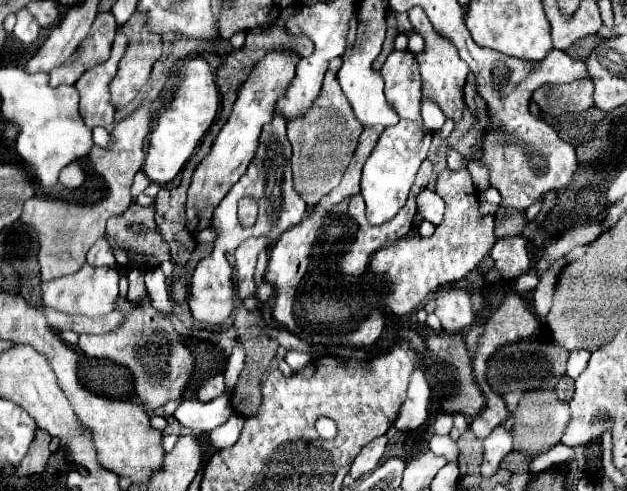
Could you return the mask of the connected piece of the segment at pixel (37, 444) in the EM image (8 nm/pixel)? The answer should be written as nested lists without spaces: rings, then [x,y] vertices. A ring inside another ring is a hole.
[[[38,431],[32,445],[30,445],[30,451],[28,455],[22,459],[20,467],[16,469],[16,475],[34,475],[34,473],[42,473],[46,469],[46,463],[48,463],[48,457],[50,457],[50,449],[48,449],[48,443],[50,443],[50,435],[46,431]]]

